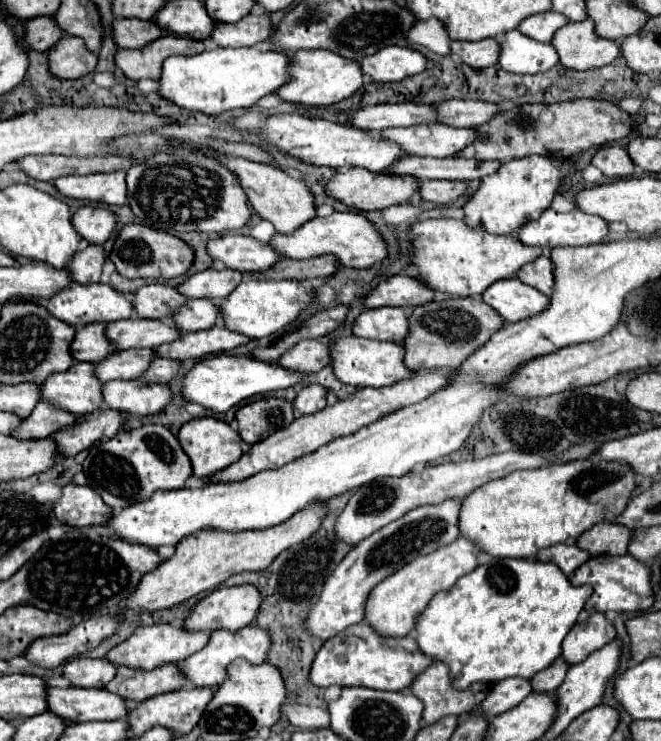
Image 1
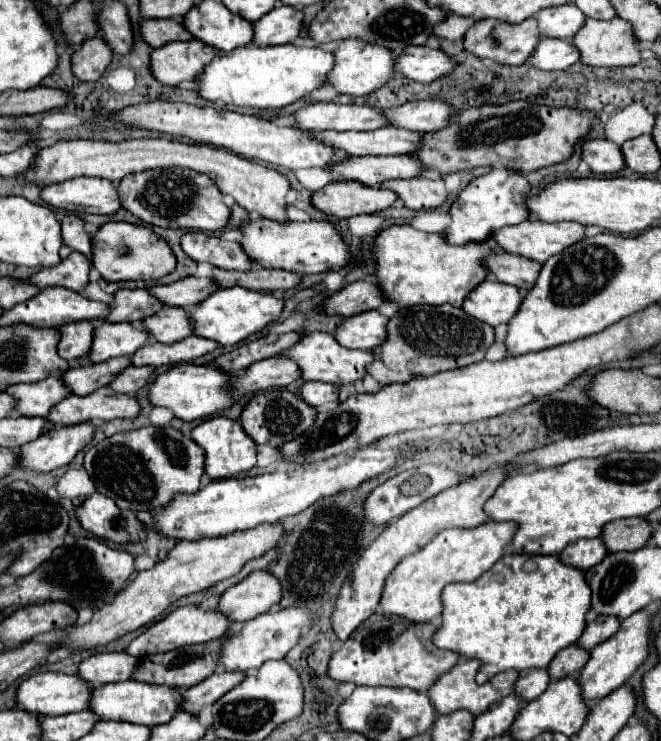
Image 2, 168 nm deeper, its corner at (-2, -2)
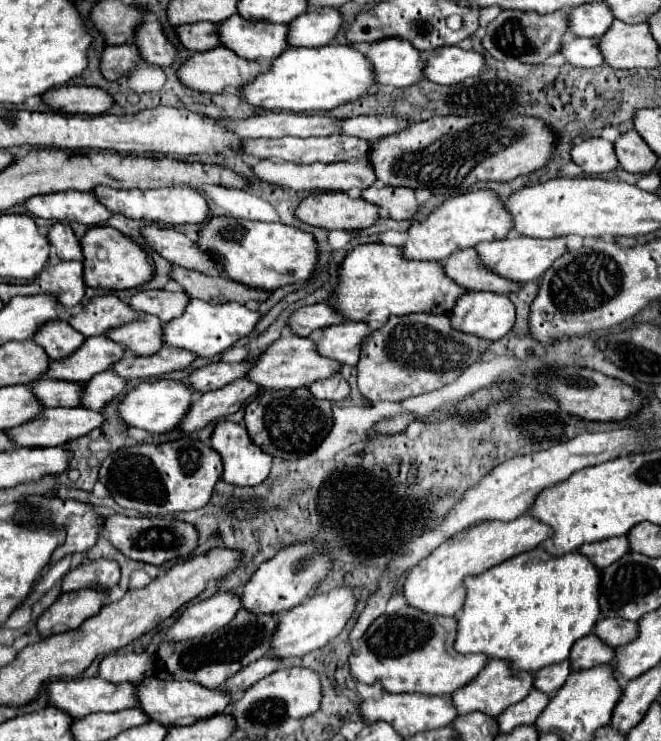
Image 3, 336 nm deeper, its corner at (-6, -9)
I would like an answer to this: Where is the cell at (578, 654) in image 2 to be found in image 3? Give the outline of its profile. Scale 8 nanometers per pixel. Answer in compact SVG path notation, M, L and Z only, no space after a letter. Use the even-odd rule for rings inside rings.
M588 634L572 646L572 654L570 654L572 670L584 670L610 662L614 662L614 648L608 644L604 646L604 642L596 634Z

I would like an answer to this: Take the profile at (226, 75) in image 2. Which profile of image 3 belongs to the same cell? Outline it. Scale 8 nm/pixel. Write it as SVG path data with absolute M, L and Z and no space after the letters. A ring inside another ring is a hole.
M328 44L322 48L296 48L290 46L280 58L274 58L270 62L270 70L266 74L260 74L254 82L242 88L242 98L258 108L266 110L286 110L286 112L328 112L342 104L356 102L364 94L368 94L370 88L376 86L374 80L374 66L372 62L358 52L352 44Z

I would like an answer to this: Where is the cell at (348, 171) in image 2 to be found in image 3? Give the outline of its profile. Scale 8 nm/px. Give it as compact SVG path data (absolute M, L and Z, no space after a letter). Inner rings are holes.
M258 160L252 164L252 172L258 180L266 182L266 184L274 184L274 186L282 186L282 188L292 188L296 192L300 190L340 190L340 192L348 192L350 188L368 188L376 182L374 170L370 166L370 162L364 160L356 160L356 162L332 162L332 164L304 164L304 166L296 166L290 162L272 162L272 160Z

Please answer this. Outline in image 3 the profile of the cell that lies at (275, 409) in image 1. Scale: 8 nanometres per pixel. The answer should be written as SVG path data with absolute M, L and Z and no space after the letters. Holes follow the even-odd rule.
M308 388L264 390L248 406L244 416L250 438L272 456L296 460L310 454L332 430L332 402L318 400Z

